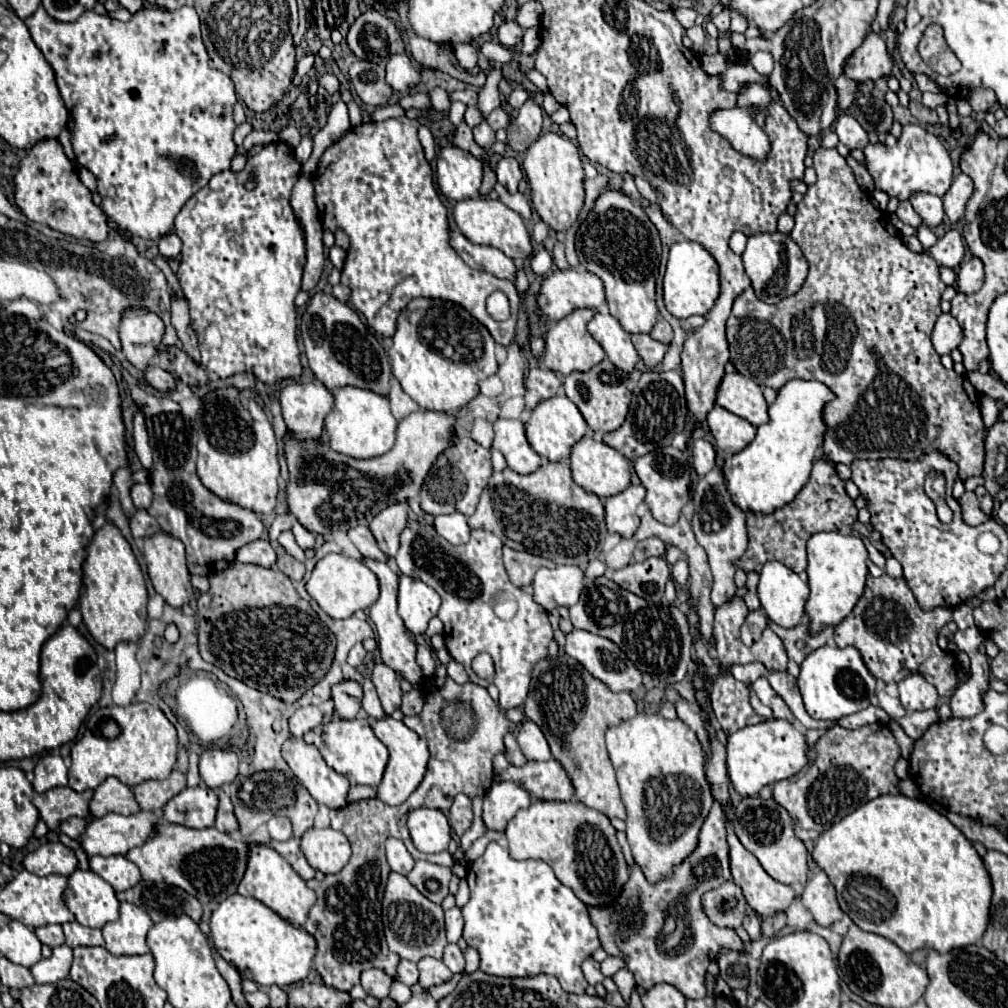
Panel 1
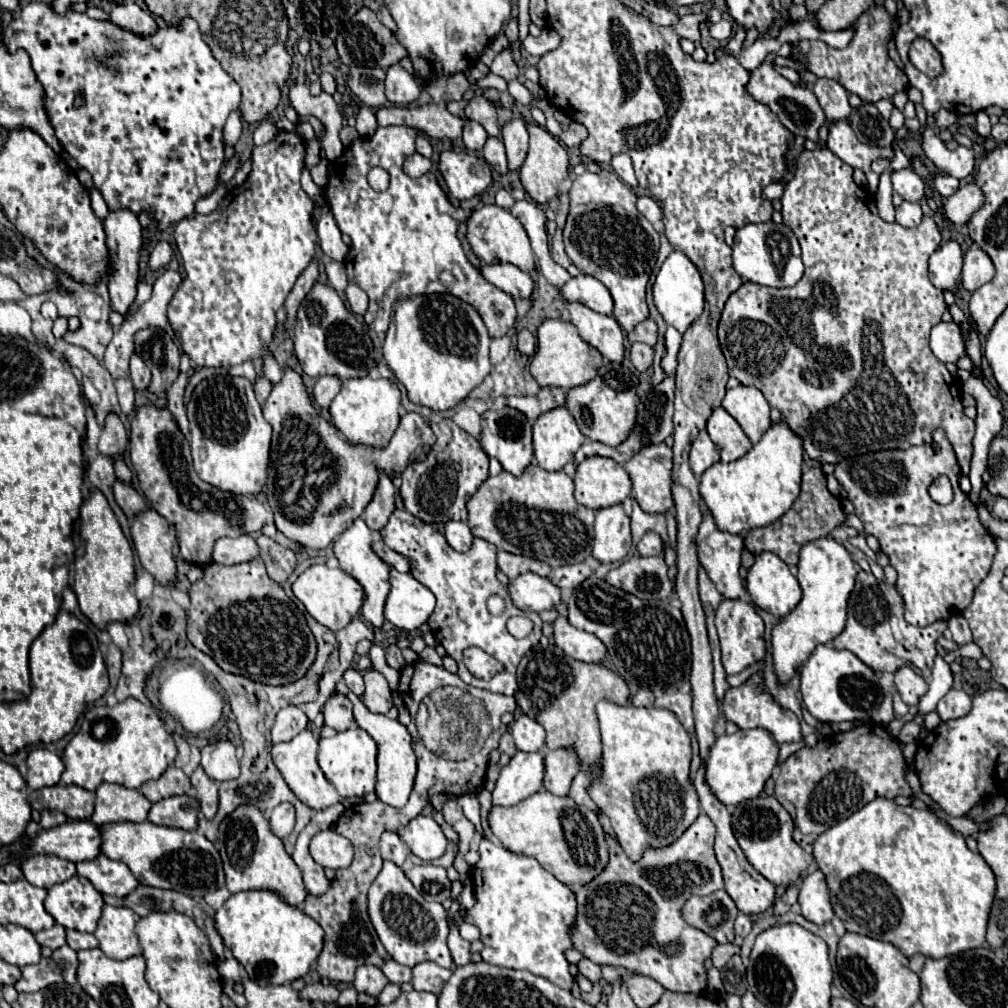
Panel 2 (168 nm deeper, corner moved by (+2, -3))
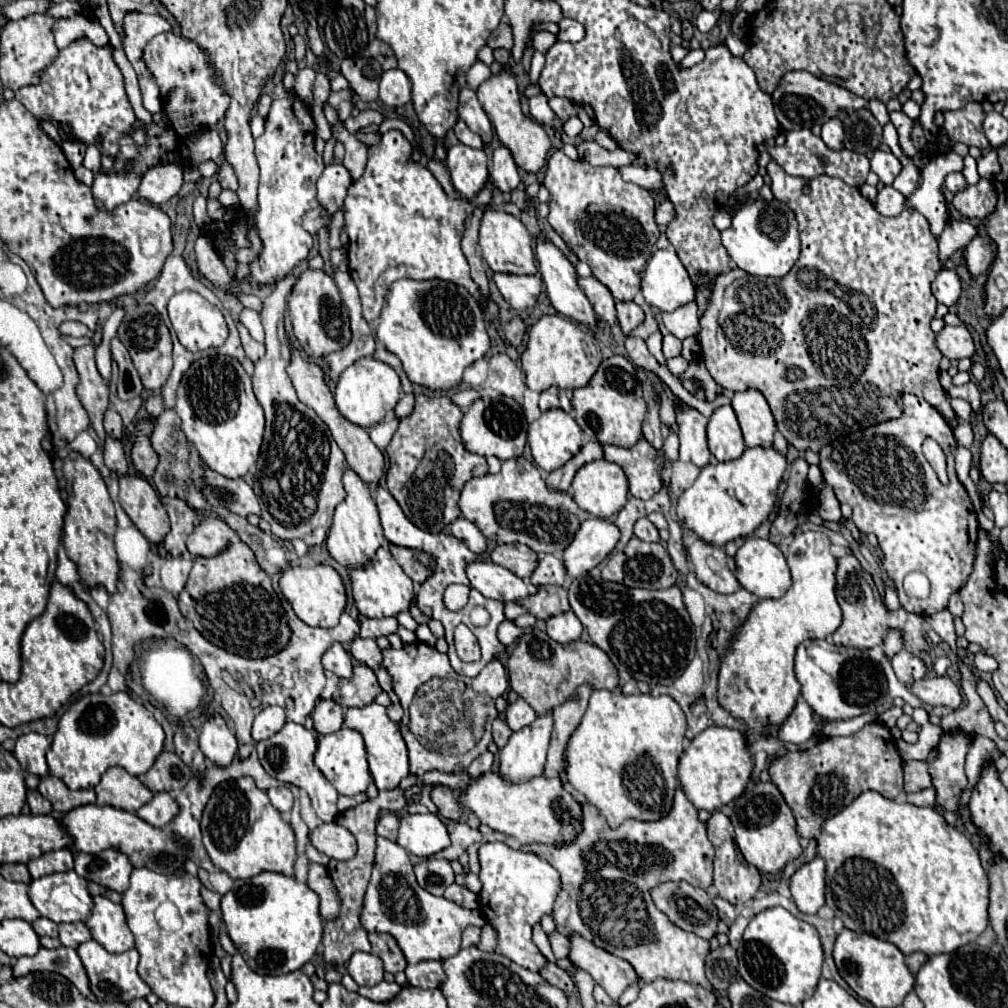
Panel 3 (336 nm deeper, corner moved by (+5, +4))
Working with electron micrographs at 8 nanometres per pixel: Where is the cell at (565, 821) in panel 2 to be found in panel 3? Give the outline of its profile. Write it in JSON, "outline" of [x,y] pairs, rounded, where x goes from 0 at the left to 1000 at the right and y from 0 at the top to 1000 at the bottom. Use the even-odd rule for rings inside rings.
{"outline":[[[493,765],[481,767],[473,773],[467,771],[457,795],[485,818],[489,824],[511,830],[517,838],[539,836],[539,838],[561,838],[566,836],[578,822],[578,801],[574,795],[559,783],[557,773],[531,771],[523,777],[503,779]]]}

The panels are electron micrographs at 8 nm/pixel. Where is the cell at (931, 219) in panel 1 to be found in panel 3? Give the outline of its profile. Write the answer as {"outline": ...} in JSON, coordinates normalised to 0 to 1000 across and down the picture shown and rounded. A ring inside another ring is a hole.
{"outline":[[[870,148],[864,156],[864,170],[868,170],[878,184],[884,184],[888,176],[894,172],[894,168],[894,160],[886,152]]]}

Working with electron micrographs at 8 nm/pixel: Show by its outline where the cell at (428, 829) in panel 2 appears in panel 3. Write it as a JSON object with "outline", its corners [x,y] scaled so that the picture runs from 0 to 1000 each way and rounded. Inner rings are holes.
{"outline":[[[400,809],[394,836],[414,850],[428,850],[445,840],[445,826],[434,809]]]}

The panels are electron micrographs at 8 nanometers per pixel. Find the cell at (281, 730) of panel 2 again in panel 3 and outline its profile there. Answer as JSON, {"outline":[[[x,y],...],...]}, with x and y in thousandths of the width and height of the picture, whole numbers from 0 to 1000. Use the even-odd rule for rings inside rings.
{"outline":[[[271,699],[271,701],[263,701],[251,717],[251,733],[259,735],[259,733],[267,733],[271,731],[275,725],[281,723],[281,719],[285,717],[285,705],[283,701]]]}

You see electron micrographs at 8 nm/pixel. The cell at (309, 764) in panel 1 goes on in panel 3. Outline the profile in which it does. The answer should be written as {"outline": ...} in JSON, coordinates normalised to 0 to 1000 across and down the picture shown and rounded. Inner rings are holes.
{"outline":[[[287,715],[275,729],[261,733],[255,737],[255,747],[259,753],[259,759],[263,761],[263,765],[271,771],[275,771],[281,777],[287,777],[291,781],[297,781],[301,785],[305,785],[305,789],[309,791],[309,797],[314,805],[314,811],[322,816],[330,816],[334,811],[334,785],[330,783],[330,779],[314,765],[314,761],[311,759],[311,749],[314,743],[314,735],[309,729],[309,725],[303,723],[303,719],[291,717]]]}

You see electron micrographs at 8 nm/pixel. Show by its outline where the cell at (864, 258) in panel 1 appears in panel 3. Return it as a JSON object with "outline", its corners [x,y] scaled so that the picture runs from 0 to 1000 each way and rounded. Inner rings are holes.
{"outline":[[[765,160],[761,164],[761,168],[763,168],[763,176],[767,180],[765,182],[767,195],[773,197],[775,201],[779,201],[791,215],[793,233],[795,233],[795,255],[789,261],[789,265],[783,269],[783,273],[779,273],[775,277],[751,275],[733,265],[727,265],[721,273],[713,273],[709,277],[705,301],[699,309],[699,313],[695,314],[695,330],[693,330],[695,358],[701,362],[705,374],[711,378],[713,384],[717,384],[719,388],[725,388],[725,390],[739,388],[745,384],[753,386],[759,392],[759,396],[767,408],[771,426],[777,430],[777,434],[783,438],[783,441],[787,441],[793,447],[805,445],[805,447],[813,449],[818,441],[826,439],[834,432],[894,414],[894,410],[896,410],[894,392],[896,390],[916,394],[947,426],[949,410],[945,408],[945,404],[932,380],[932,358],[936,352],[934,352],[934,348],[930,348],[930,344],[926,340],[928,330],[924,328],[924,318],[928,316],[928,309],[930,309],[930,297],[924,291],[924,279],[926,279],[926,273],[934,267],[934,261],[930,255],[932,253],[932,245],[930,245],[932,235],[924,231],[922,219],[908,207],[898,207],[892,215],[878,215],[866,205],[866,201],[860,195],[854,193],[854,189],[850,186],[842,186],[840,182],[834,182],[834,178],[830,178],[830,176],[822,176],[822,174],[813,174],[807,178],[787,176],[787,174],[779,172],[779,168],[771,160]]]}

